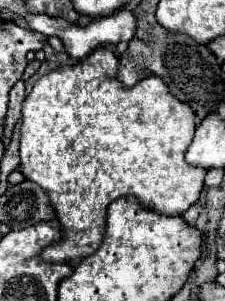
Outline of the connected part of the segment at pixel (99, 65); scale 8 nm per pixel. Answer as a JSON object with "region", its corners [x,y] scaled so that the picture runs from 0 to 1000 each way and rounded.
{"region":[[[436,156],[373,203],[178,256],[107,336],[89,555],[116,595],[169,608],[204,635],[276,741],[276,801],[204,821],[187,834],[187,860],[284,874],[409,847],[444,821],[471,767],[480,681],[524,654],[596,648],[693,708],[809,714],[898,641],[916,561],[844,548],[818,528],[871,429],[862,362],[773,329],[702,249],[667,249],[560,296],[516,262],[516,236],[516,176],[498,163]]]}

